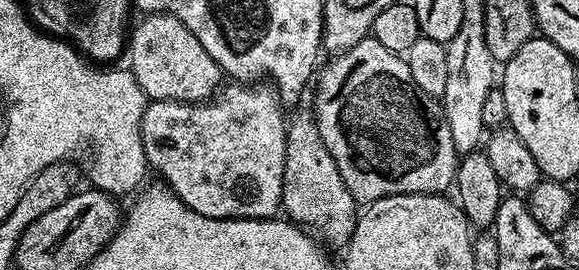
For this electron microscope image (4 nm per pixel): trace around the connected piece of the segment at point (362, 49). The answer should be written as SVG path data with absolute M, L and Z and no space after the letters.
M371 36L363 38L358 44L354 44L354 48L335 55L331 61L332 63L324 71L321 69L318 74L320 83L316 86L314 113L318 124L318 132L322 132L322 144L326 144L330 156L334 156L334 164L338 164L338 168L342 172L342 180L346 184L346 188L354 196L356 203L377 202L386 196L394 196L395 194L439 194L447 191L447 186L449 189L456 180L458 155L454 148L454 140L450 137L450 128L444 119L443 109L436 104L428 104L432 105L428 107L420 106L419 100L421 101L421 99L418 97L414 80L410 76L410 68L407 61L401 55L390 52L390 48L382 48L382 44L378 44L378 40Z

